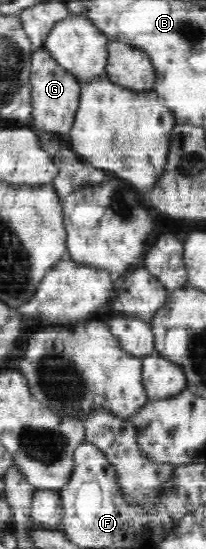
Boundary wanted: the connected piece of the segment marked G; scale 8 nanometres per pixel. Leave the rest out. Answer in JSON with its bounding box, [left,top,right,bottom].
[28,47,83,134]

